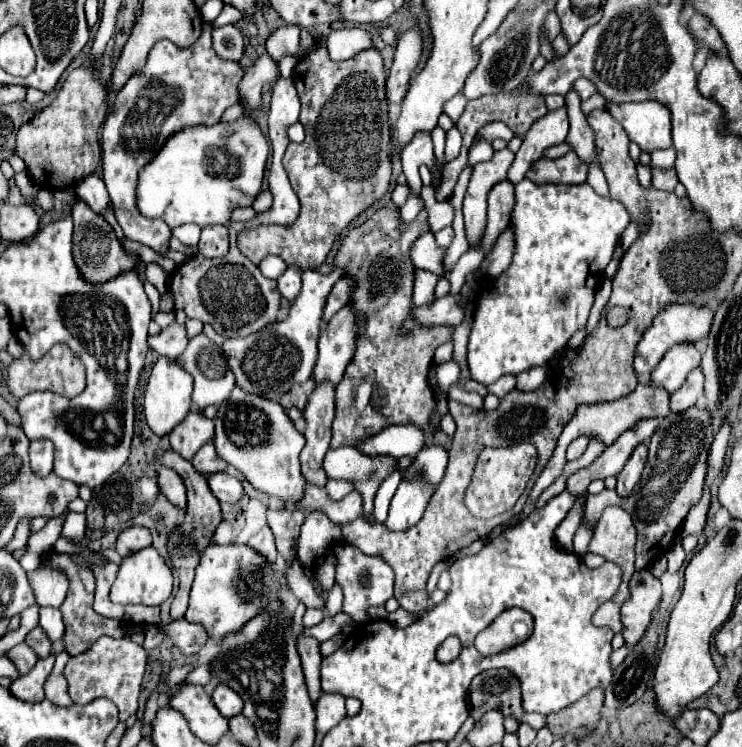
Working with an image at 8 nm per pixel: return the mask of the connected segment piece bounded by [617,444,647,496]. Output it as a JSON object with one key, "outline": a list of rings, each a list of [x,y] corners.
{"outline":[[[639,444],[635,448],[635,452],[631,454],[629,462],[625,464],[625,468],[617,476],[617,494],[619,496],[629,496],[633,492],[633,488],[641,480],[641,472],[645,468],[645,462],[647,462],[647,446]]]}

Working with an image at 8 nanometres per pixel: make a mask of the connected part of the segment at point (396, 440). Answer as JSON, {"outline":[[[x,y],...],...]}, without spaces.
{"outline":[[[403,424],[403,426],[385,428],[377,436],[361,440],[361,444],[357,444],[357,450],[371,458],[375,456],[391,456],[391,458],[411,456],[413,458],[417,456],[421,446],[423,446],[423,432],[419,432],[419,428]]]}

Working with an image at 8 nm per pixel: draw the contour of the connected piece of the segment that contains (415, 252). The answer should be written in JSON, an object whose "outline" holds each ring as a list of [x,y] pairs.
{"outline":[[[431,232],[423,234],[419,240],[415,240],[415,244],[411,246],[411,260],[415,264],[415,268],[421,270],[429,270],[437,276],[443,276],[443,262],[445,262],[445,254],[447,250],[437,246],[435,236]]]}

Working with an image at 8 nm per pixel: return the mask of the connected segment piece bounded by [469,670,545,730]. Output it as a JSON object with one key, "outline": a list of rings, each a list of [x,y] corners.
{"outline":[[[485,670],[481,674],[477,674],[469,686],[469,714],[471,718],[477,722],[485,712],[489,710],[499,710],[505,718],[513,716],[517,722],[527,722],[529,726],[533,726],[535,730],[545,726],[545,716],[539,714],[529,714],[523,712],[521,708],[521,692],[519,692],[519,682],[515,680],[515,676],[509,670]]]}

